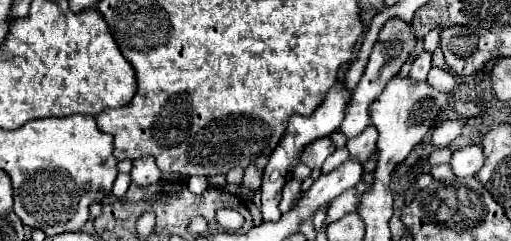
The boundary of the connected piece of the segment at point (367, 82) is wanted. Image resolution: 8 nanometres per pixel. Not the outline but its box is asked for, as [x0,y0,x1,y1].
[339,18,417,139]

